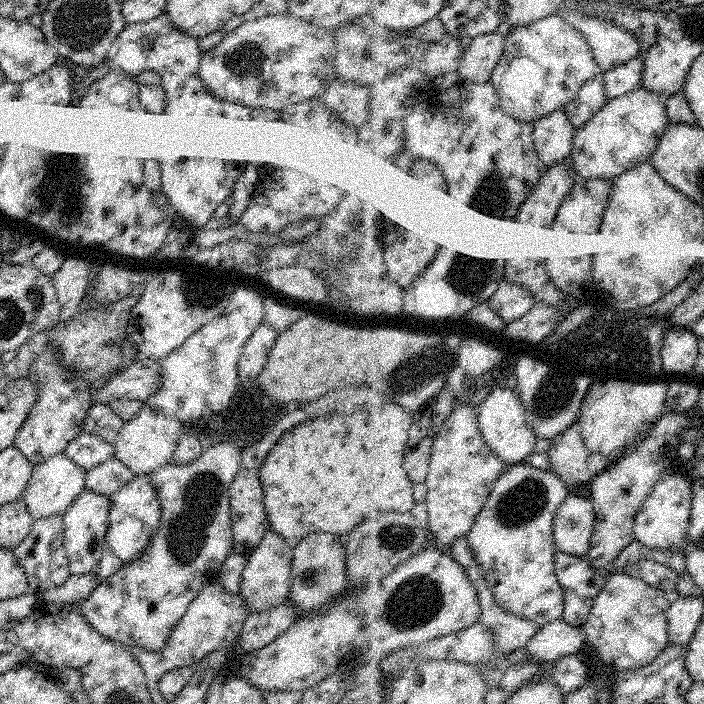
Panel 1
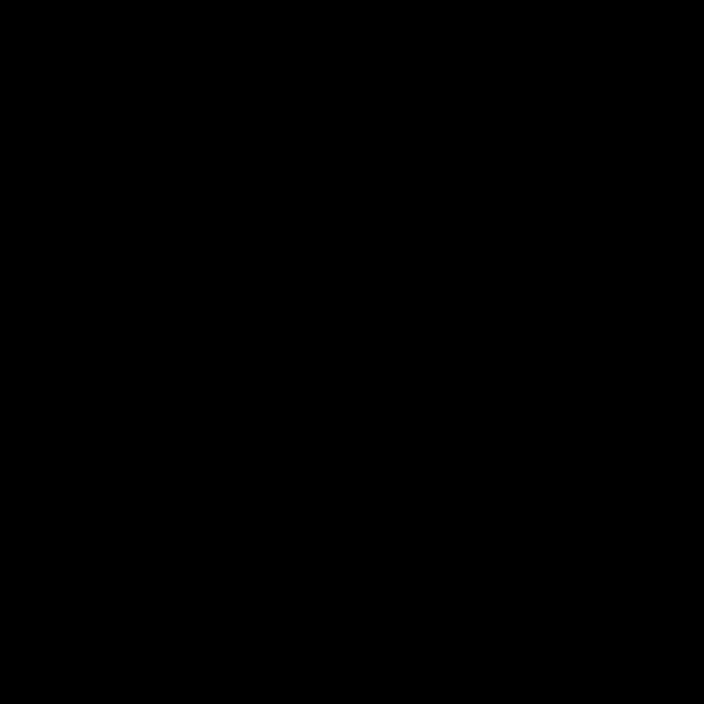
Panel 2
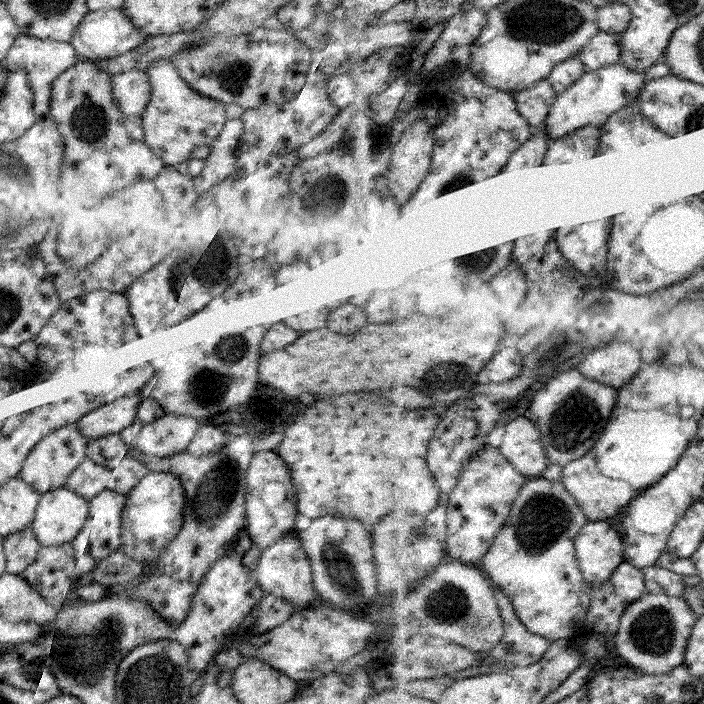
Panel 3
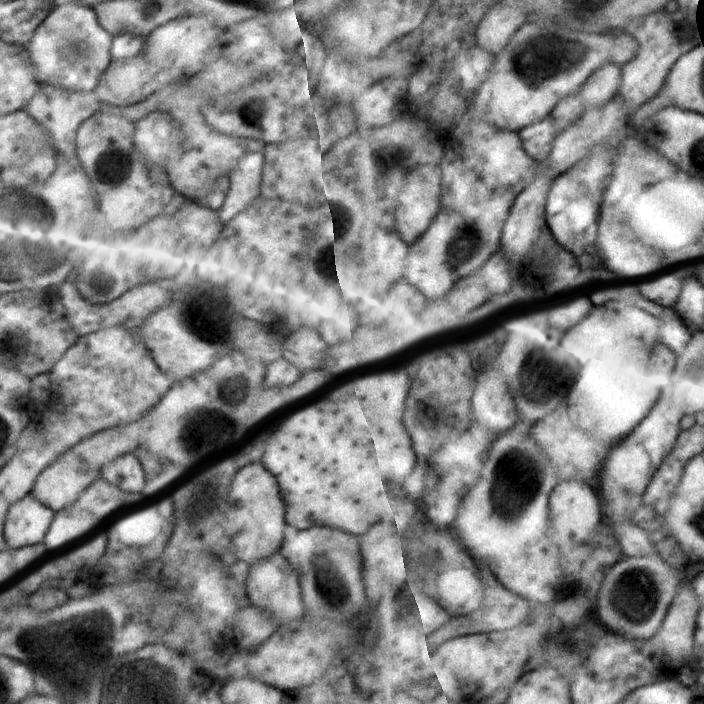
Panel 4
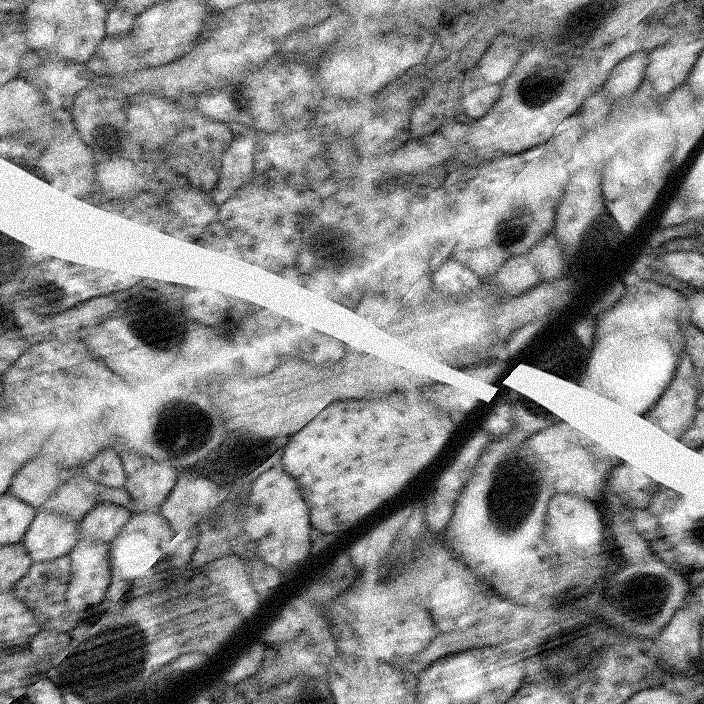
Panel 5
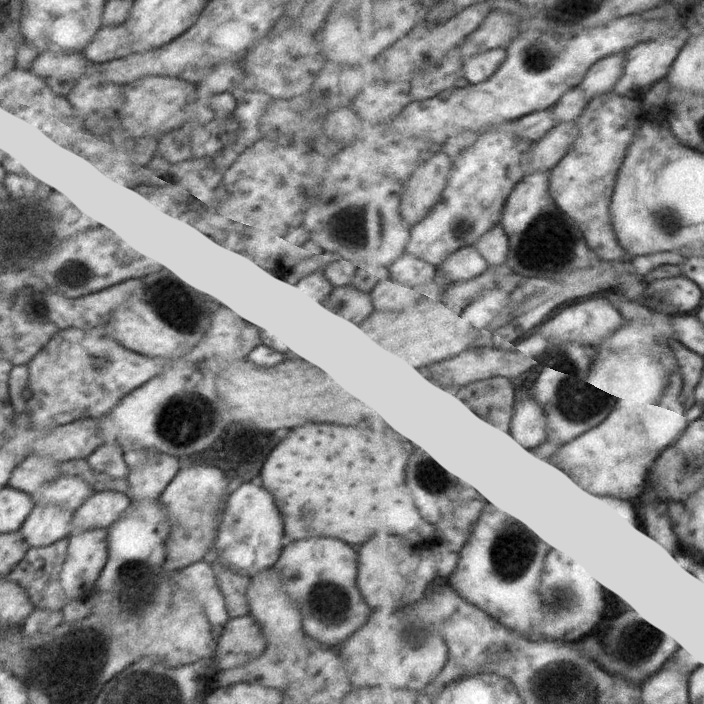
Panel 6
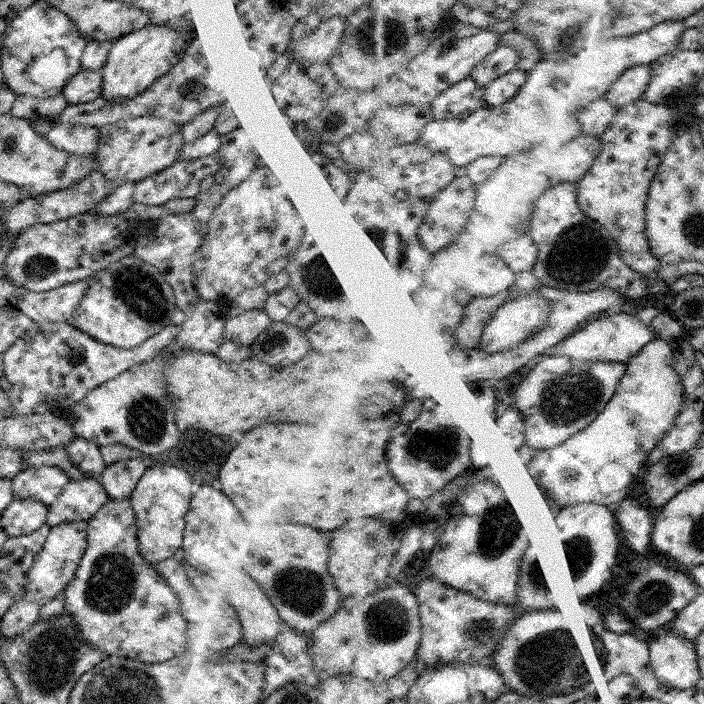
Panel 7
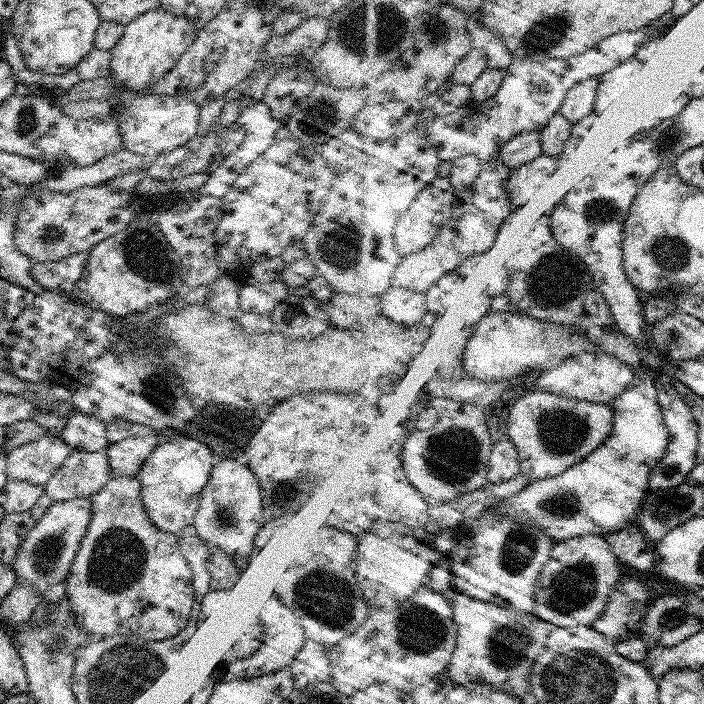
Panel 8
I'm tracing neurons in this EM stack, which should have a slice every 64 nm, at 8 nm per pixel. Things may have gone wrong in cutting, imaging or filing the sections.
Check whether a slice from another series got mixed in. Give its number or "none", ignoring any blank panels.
none

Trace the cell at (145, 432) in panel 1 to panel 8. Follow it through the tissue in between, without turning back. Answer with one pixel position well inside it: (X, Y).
(126, 457)

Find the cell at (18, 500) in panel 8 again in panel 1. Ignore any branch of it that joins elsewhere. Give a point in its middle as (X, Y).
(50, 487)

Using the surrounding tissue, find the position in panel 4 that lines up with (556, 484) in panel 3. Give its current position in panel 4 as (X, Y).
(530, 436)

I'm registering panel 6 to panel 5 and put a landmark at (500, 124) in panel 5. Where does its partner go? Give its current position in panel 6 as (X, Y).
(500, 89)

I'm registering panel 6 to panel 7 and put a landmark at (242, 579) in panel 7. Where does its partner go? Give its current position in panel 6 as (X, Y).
(270, 596)

